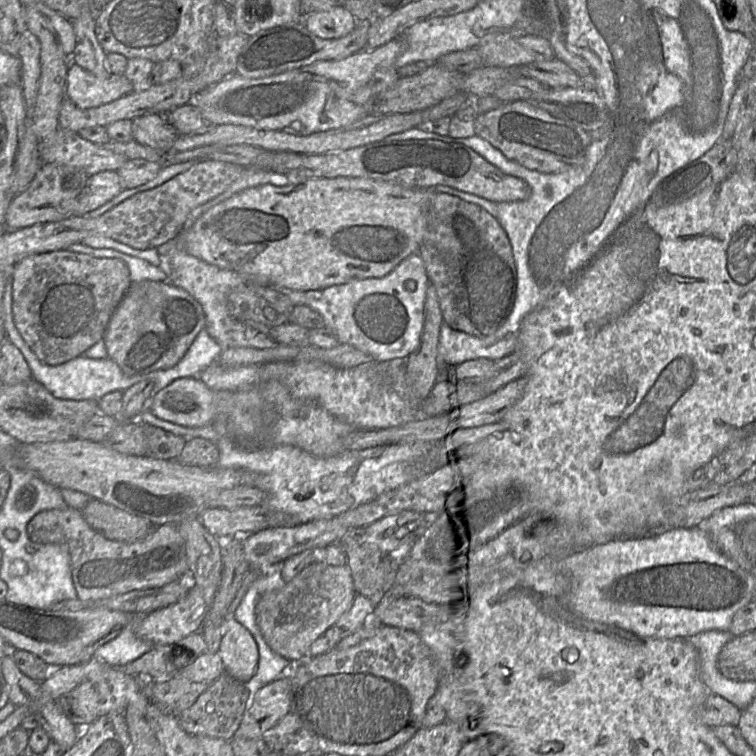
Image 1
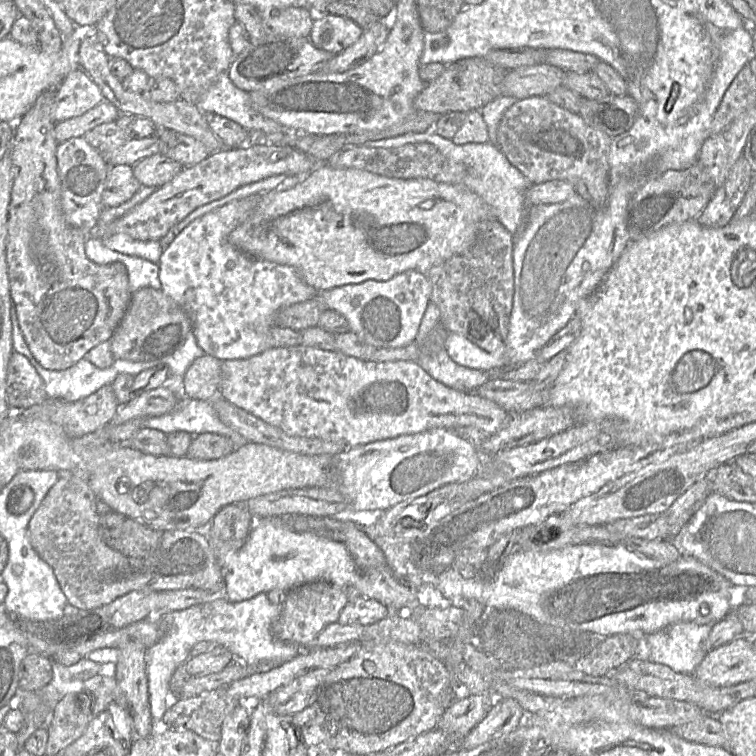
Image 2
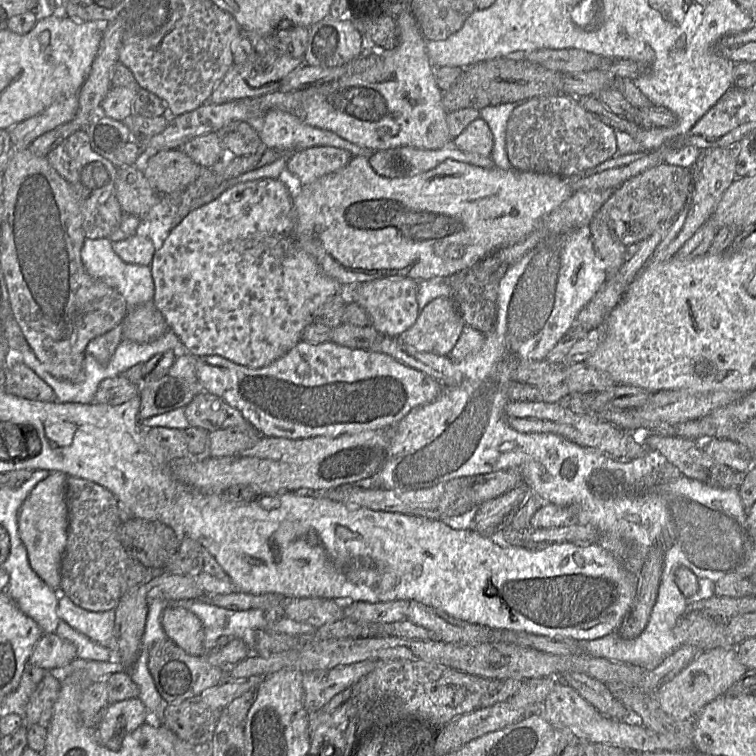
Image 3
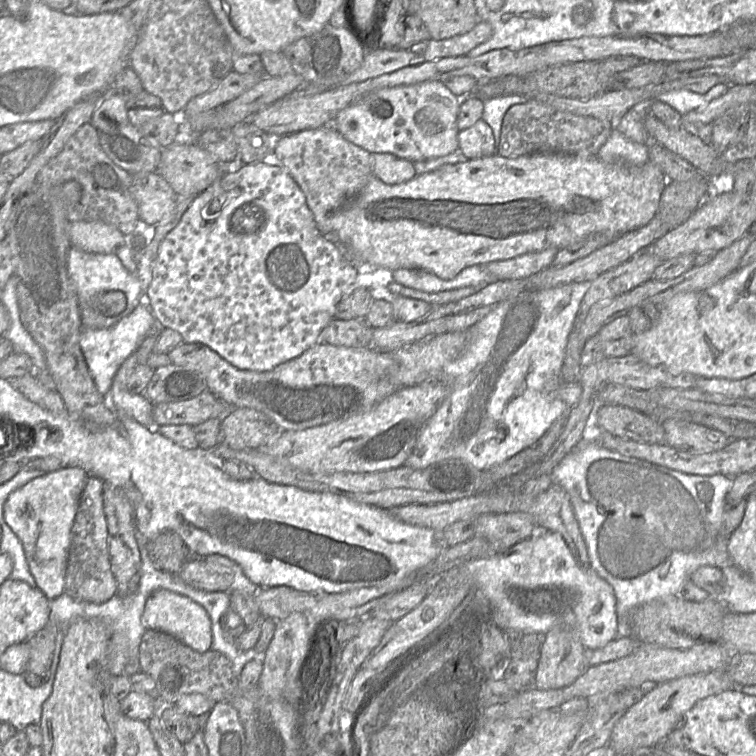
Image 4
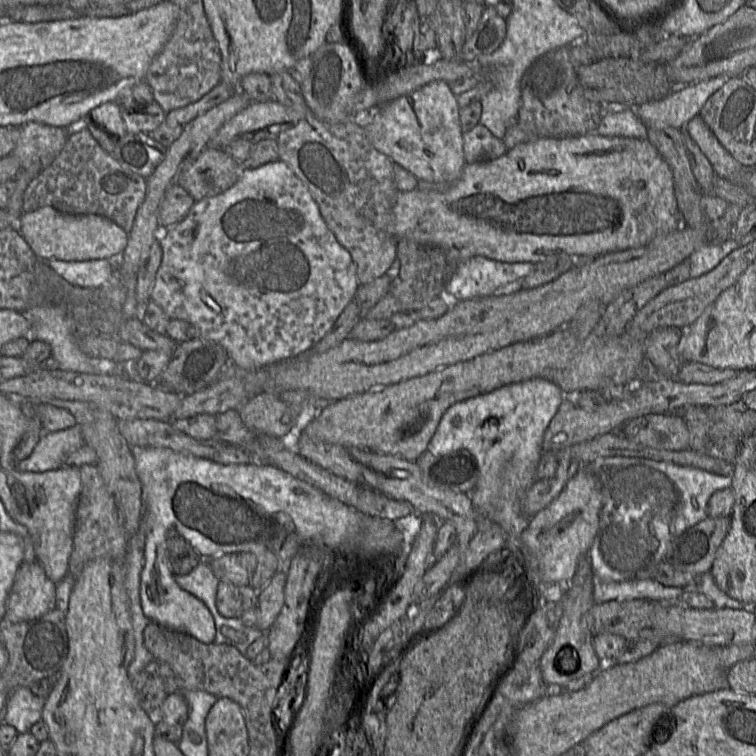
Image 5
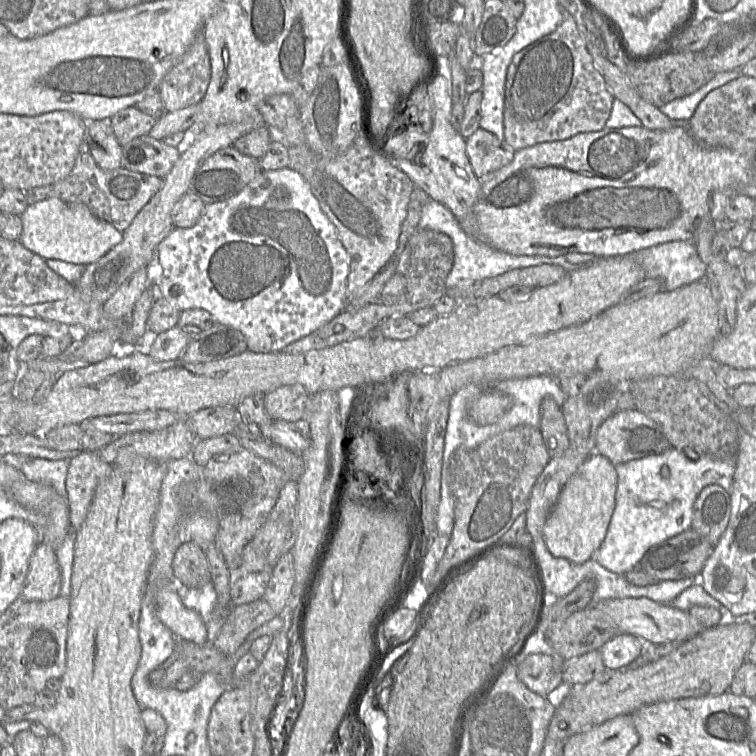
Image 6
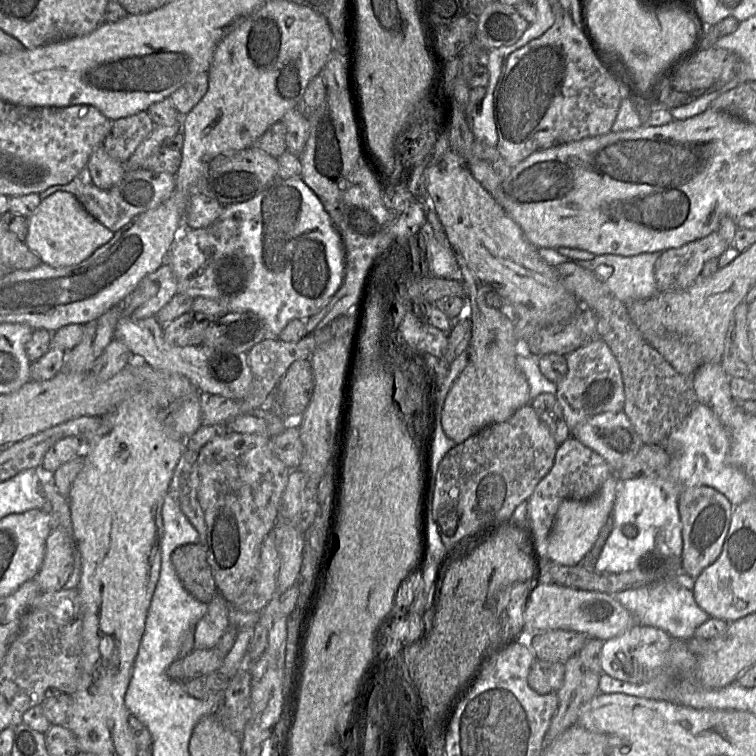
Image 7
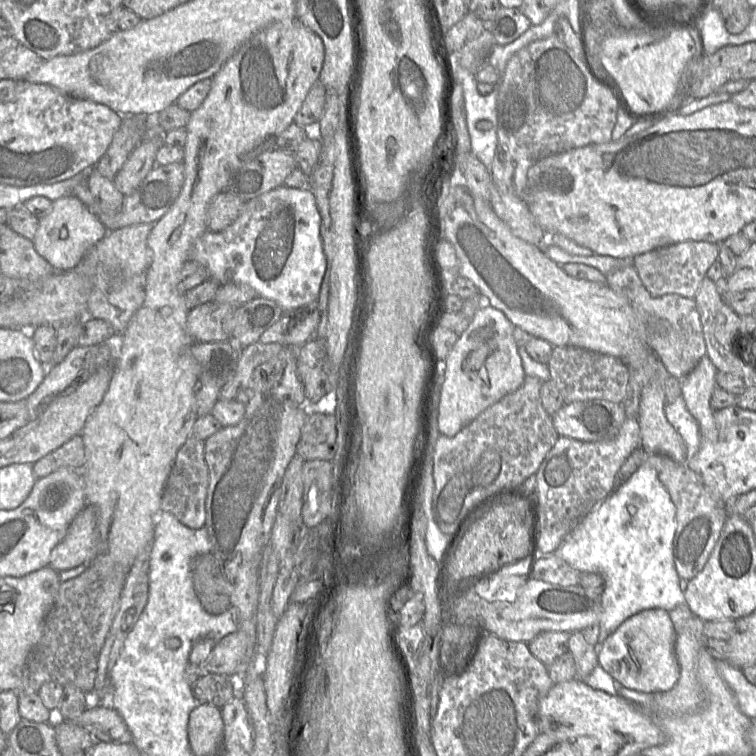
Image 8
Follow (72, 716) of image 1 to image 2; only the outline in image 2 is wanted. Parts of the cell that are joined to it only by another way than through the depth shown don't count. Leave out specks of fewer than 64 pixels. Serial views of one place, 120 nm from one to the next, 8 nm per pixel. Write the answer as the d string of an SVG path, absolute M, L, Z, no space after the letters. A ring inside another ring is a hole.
M95 675L83 681L83 689L77 694L77 704L83 713L93 718L112 702L120 705L120 690L115 677Z

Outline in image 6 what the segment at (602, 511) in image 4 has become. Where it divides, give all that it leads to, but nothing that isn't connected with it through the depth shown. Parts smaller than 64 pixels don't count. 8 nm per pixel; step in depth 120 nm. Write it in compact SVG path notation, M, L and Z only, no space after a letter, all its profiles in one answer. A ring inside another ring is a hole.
M671 447L662 454L614 466L618 476L615 509L606 536L591 559L613 573L624 575L649 548L691 527L695 500L705 486L720 485L731 496L736 458L724 460L695 452L686 454Z

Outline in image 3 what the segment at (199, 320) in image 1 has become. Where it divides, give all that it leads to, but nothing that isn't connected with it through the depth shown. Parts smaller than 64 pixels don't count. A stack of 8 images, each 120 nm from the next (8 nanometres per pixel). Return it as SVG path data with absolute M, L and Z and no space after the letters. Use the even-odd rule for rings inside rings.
M151 302L128 311L122 320L122 339L150 343L169 330L162 313Z

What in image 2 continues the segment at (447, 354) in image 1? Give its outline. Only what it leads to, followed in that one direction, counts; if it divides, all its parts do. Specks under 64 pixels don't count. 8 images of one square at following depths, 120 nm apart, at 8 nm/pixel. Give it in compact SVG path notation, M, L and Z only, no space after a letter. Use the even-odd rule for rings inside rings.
M450 332L446 339L446 351L457 364L481 371L489 371L507 365L507 360L489 357L489 351L478 346L467 337Z

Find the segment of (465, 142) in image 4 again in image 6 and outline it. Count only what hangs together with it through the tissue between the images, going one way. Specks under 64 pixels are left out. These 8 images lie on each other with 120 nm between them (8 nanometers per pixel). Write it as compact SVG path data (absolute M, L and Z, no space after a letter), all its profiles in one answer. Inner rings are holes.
M480 127L466 139L466 152L479 179L508 165L515 153L504 140Z

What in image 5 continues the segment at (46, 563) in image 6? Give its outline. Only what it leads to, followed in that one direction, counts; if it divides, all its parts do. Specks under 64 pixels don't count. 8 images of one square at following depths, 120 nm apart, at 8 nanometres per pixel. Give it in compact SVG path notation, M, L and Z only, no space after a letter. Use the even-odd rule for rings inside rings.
M37 560L32 563L23 562L16 573L8 595L4 618L15 623L37 619L56 607L55 593L56 584L48 578Z

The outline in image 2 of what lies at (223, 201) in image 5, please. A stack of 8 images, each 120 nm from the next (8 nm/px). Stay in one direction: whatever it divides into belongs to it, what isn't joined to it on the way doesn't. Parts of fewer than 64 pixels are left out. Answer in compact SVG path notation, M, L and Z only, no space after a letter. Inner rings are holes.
M261 195L235 200L195 219L162 252L158 262L160 290L188 314L192 323L191 333L205 355L222 361L249 358L272 348L271 329L277 310L319 294L293 267L249 255L230 243L230 233L253 212Z

